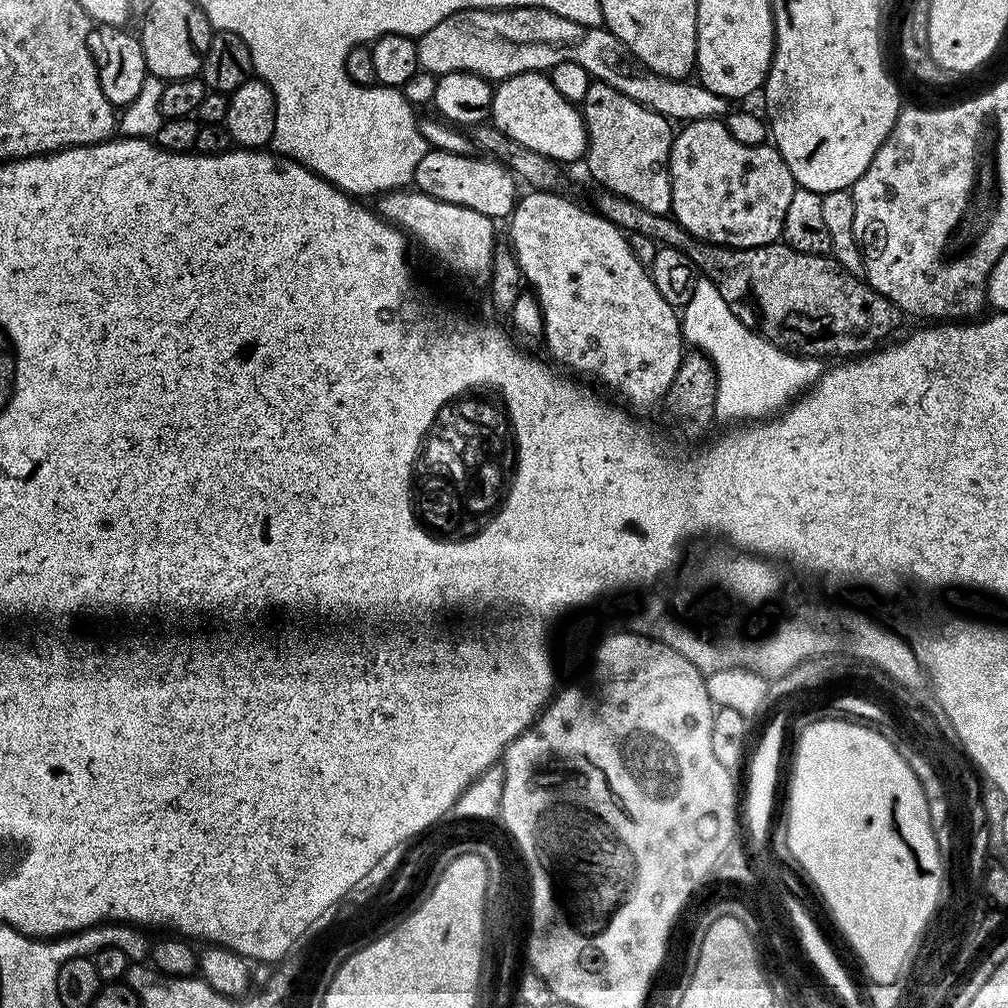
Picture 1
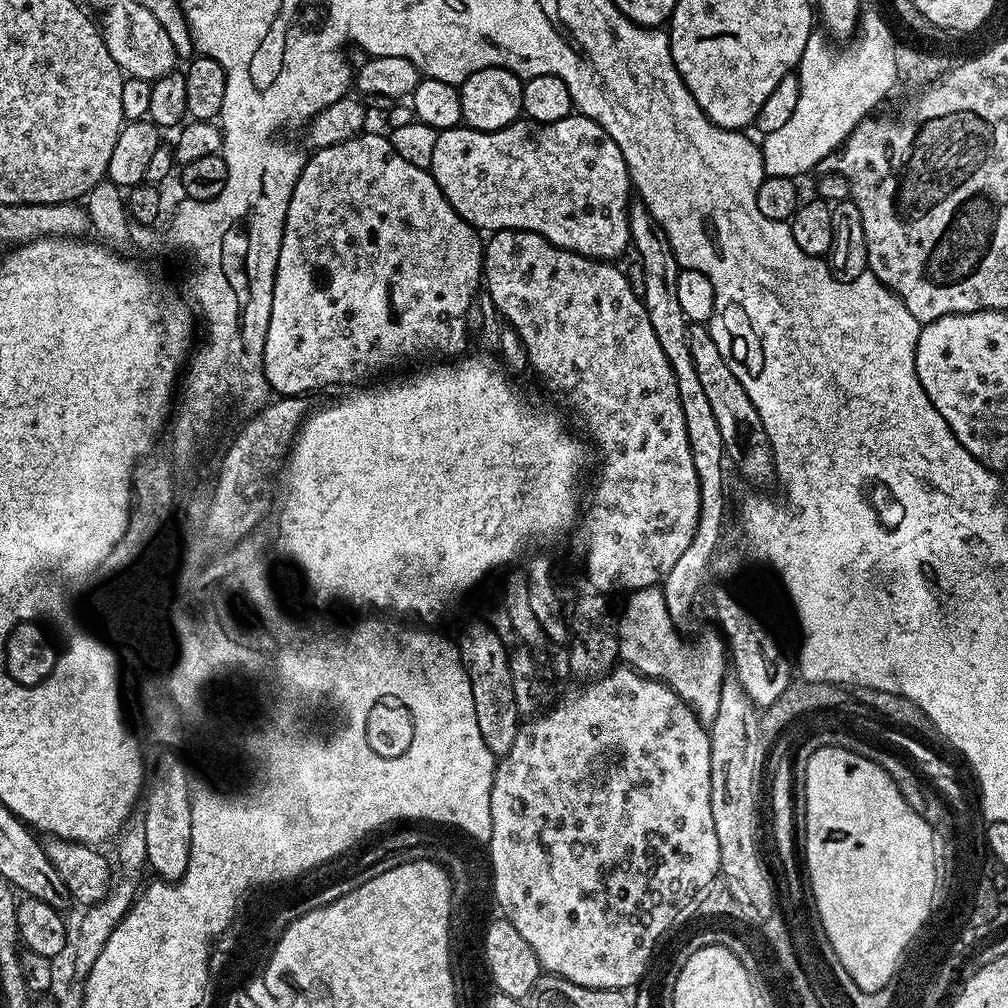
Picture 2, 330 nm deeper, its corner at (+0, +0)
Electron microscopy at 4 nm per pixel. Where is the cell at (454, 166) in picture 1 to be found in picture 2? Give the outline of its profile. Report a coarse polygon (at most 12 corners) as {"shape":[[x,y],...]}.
{"shape":[[573,114],[437,131],[431,174],[485,233],[615,261],[632,175]]}

